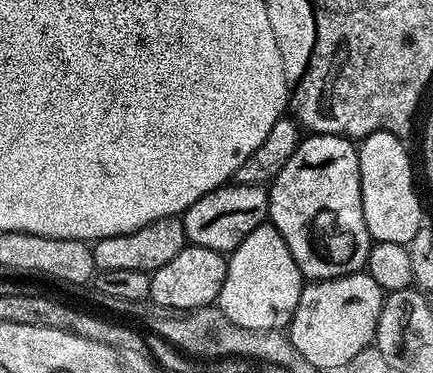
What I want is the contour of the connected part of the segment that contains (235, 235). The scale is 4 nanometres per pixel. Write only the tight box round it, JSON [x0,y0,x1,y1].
[182,183,268,255]

